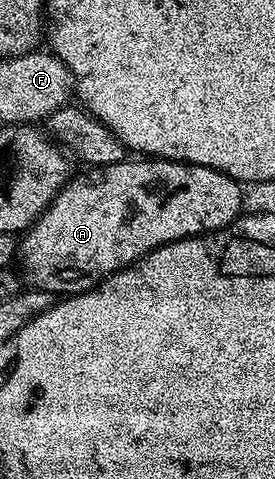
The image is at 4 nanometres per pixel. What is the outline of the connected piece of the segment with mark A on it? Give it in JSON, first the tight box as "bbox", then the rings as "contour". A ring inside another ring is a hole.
{"bbox":[18,158,244,294],"contour":[[[125,158],[119,160],[116,164],[102,164],[89,167],[84,173],[73,175],[69,179],[67,186],[59,192],[50,205],[41,216],[32,223],[31,228],[23,233],[22,239],[18,244],[18,256],[22,261],[24,259],[23,275],[28,275],[27,283],[33,288],[41,288],[53,294],[75,294],[78,292],[89,292],[97,284],[103,282],[108,276],[113,276],[115,272],[121,272],[123,268],[128,268],[136,261],[147,256],[156,248],[161,248],[163,244],[169,244],[175,240],[184,240],[188,236],[203,236],[211,234],[226,227],[227,224],[233,224],[237,216],[241,215],[244,204],[244,196],[241,185],[230,179],[226,174],[218,170],[210,170],[206,166],[197,164],[180,164],[176,160],[157,160],[155,158]]]}

